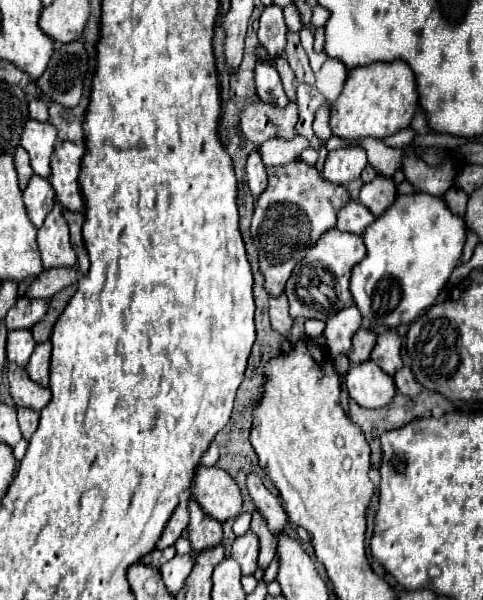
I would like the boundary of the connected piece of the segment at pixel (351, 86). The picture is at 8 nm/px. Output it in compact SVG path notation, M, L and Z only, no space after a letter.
M404 61L392 63L370 63L354 67L348 73L340 97L330 107L330 129L332 135L352 141L360 137L384 139L388 135L406 129L418 107L416 77Z

